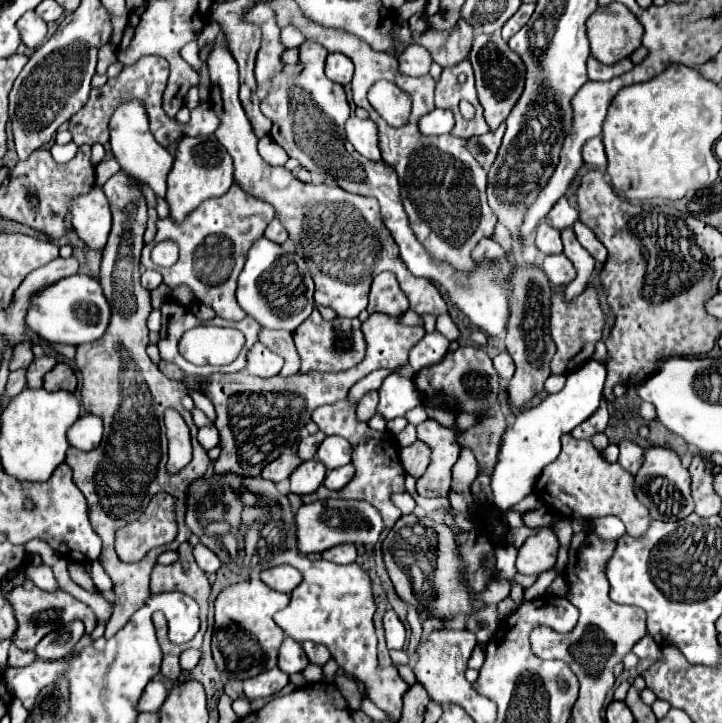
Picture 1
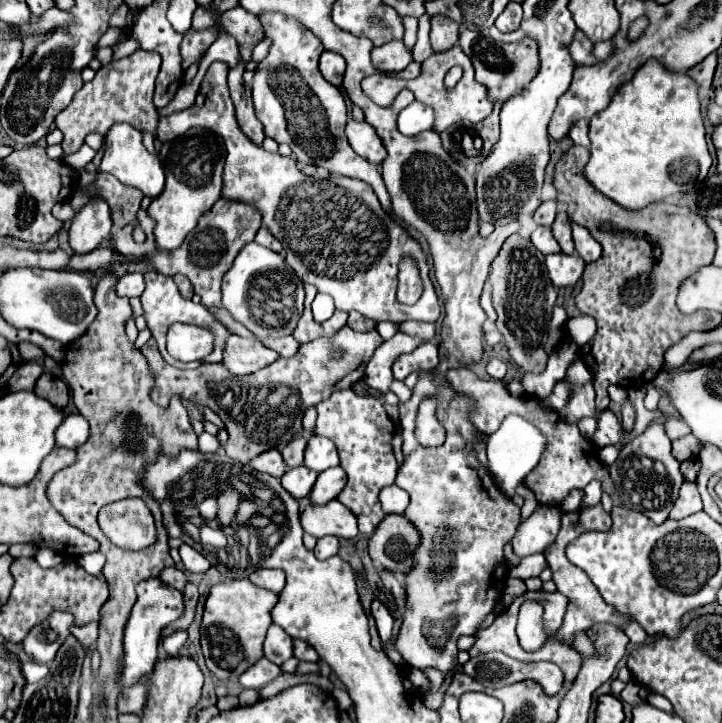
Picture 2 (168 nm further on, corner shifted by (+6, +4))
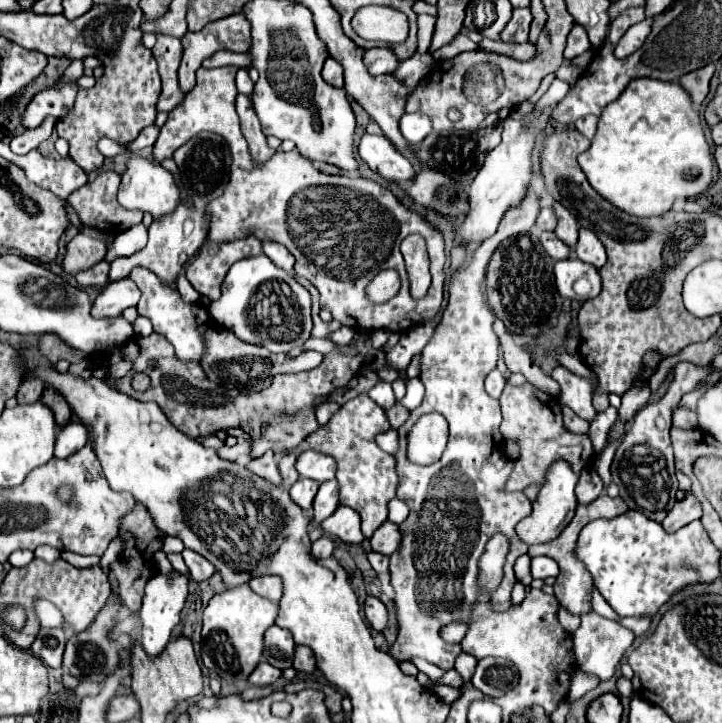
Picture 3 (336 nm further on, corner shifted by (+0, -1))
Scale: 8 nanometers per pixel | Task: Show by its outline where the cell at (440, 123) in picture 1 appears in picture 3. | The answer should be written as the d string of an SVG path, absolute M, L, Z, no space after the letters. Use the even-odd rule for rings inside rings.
M405 113L399 121L399 129L411 145L417 145L431 133L431 121L423 113Z

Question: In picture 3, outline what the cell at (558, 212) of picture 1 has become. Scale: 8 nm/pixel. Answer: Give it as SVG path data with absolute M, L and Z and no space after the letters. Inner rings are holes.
M551 207L541 209L541 213L539 213L539 217L537 217L537 227L543 229L543 231L553 231L555 225L557 225L557 217L555 217L553 209L551 209Z

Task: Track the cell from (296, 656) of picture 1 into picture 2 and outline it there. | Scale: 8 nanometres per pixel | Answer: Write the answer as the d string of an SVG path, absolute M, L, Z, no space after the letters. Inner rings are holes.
M271 624L267 630L267 638L263 644L263 656L271 660L273 664L281 666L285 660L293 656L293 638L285 630L281 630L277 624Z

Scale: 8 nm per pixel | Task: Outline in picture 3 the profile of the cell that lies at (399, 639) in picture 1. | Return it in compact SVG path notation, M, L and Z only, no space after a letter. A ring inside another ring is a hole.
M367 597L365 615L367 615L367 621L371 623L371 627L375 631L383 631L387 627L389 613L387 613L387 607L377 597Z

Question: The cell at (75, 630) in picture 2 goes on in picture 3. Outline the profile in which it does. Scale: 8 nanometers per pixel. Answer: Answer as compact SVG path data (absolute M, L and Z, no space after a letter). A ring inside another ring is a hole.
M37 601L35 607L37 607L37 617L41 621L41 627L63 627L65 625L59 609L53 603Z

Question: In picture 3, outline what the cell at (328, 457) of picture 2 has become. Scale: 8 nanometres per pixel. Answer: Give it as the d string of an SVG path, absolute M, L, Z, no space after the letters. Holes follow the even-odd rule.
M307 449L297 459L297 471L301 477L323 483L323 481L329 481L335 477L337 461L325 453L319 453L315 449Z

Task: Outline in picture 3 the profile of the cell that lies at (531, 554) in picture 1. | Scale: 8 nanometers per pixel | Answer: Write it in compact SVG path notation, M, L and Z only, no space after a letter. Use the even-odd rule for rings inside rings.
M557 461L549 467L547 481L543 483L537 499L533 501L531 515L525 517L523 521L519 521L519 525L515 527L515 531L517 531L517 535L523 543L541 545L541 543L547 543L547 541L553 541L555 537L559 537L559 533L571 521L571 517L575 513L575 507L577 507L577 499L575 499L575 493L573 493L575 485L577 485L577 475L569 467L569 463Z

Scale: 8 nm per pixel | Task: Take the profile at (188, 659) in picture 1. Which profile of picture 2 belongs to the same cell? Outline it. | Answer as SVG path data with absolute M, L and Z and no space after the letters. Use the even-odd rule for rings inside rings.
M177 630L173 634L169 634L167 638L163 638L161 646L163 646L163 652L169 654L169 656L177 656L181 652L181 646L187 642L187 632L185 630Z

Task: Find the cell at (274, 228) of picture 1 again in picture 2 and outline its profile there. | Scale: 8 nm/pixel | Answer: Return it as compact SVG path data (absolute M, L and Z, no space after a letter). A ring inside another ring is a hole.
M265 226L259 228L259 232L257 232L257 236L255 236L255 242L261 244L261 246L265 246L265 248L271 248L271 250L275 250L275 252L281 252L281 250L283 250L281 244L269 234L269 230L267 230Z

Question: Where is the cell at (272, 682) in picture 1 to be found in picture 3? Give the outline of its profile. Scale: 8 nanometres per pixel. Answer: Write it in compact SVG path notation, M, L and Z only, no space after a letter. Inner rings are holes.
M263 661L263 663L259 663L259 665L255 667L255 671L249 675L249 683L263 687L263 685L275 683L279 677L281 677L281 671L279 671L277 667L269 665L267 661Z

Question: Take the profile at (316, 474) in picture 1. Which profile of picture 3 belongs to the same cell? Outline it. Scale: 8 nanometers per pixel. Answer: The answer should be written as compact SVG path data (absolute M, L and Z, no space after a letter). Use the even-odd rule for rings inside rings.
M301 477L301 479L289 489L289 495L291 495L291 499L293 499L301 509L309 511L309 509L311 509L311 503L313 503L313 497L315 497L315 493L317 493L317 489L319 489L317 481L309 481L309 479Z

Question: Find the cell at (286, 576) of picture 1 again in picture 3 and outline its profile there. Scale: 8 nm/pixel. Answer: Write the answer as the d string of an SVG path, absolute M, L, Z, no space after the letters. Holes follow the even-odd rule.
M277 575L253 577L253 579L249 581L249 585L251 585L251 589L253 589L257 595L261 595L261 597L265 597L265 599L269 599L269 601L275 601L275 603L279 603L279 599L281 599L281 595L283 595L283 581L281 581Z

